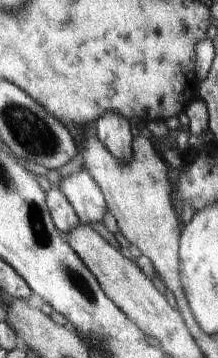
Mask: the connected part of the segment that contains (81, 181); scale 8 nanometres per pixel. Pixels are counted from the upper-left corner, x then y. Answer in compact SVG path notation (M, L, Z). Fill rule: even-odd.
M85 169L62 177L58 189L73 207L81 223L90 225L94 221L102 222L107 209L104 196Z

